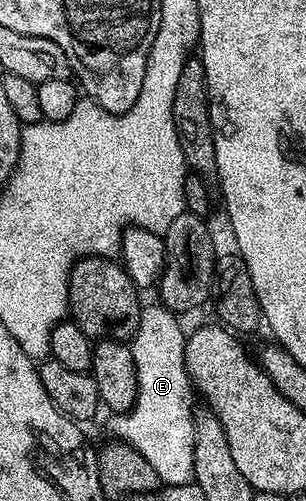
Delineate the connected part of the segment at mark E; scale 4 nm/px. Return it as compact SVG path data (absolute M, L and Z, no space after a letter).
M163 305L145 306L130 346L138 377L138 397L125 415L113 418L112 431L117 440L129 443L142 453L161 481L194 480L194 388L184 360L186 331L180 328L177 312Z

